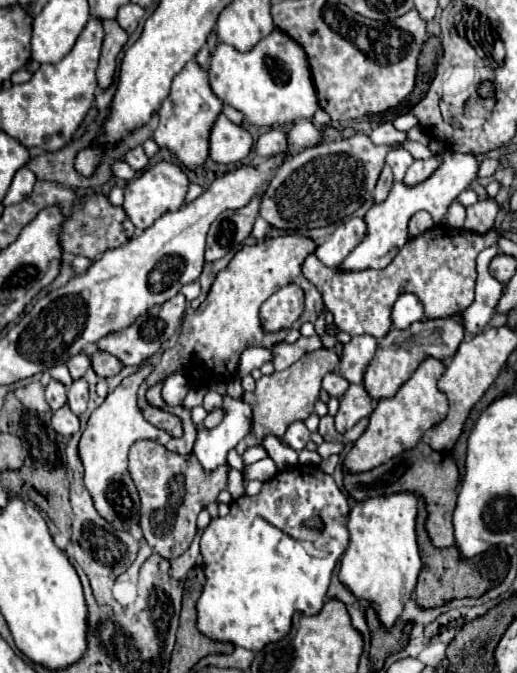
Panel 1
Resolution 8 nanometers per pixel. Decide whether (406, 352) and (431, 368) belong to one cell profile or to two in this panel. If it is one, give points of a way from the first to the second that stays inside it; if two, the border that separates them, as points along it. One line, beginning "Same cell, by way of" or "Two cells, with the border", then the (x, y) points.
Two cells, with the border (374, 403), (377, 403), (380, 399), (394, 397), (400, 390), (400, 387), (418, 369), (422, 361), (433, 357), (445, 363)

